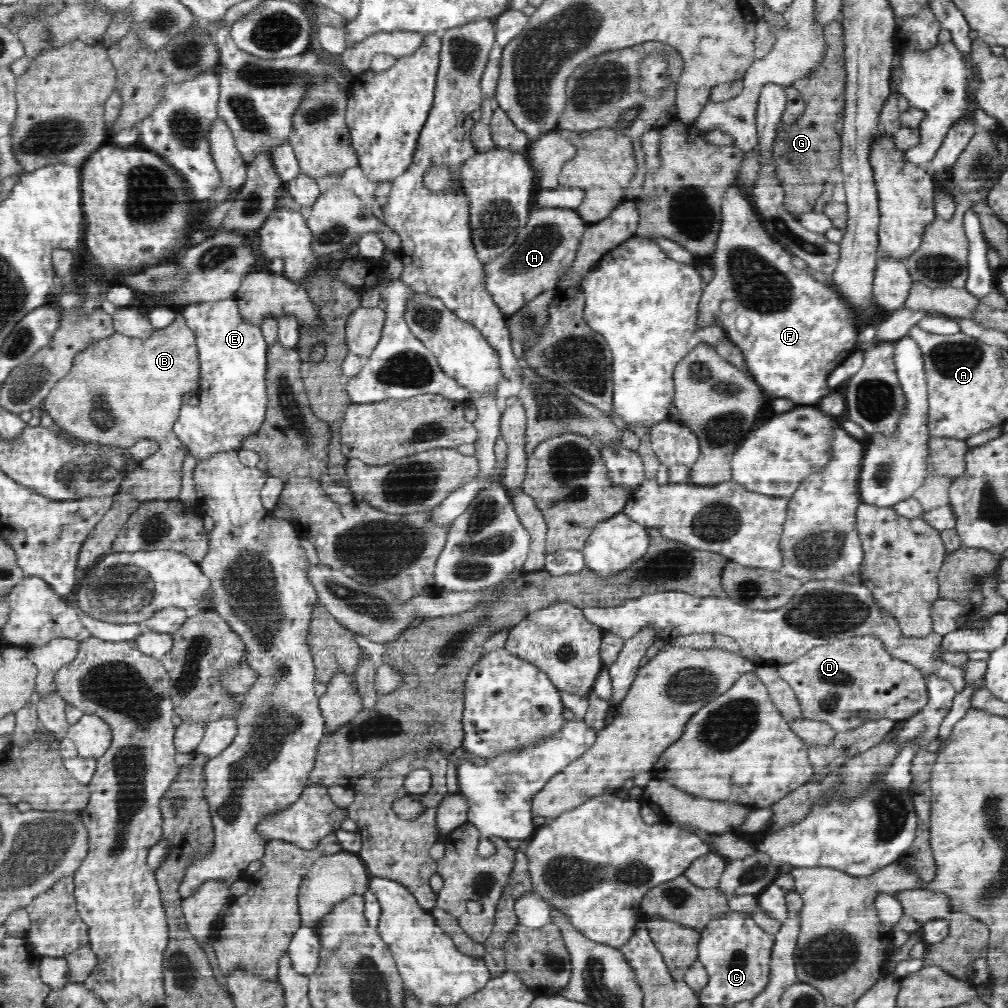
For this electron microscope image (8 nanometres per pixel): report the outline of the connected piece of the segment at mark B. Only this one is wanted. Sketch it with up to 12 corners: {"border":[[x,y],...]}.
{"border":[[177,311],[150,338],[114,332],[76,354],[42,405],[67,432],[159,450],[120,484],[178,499],[174,433],[198,391]]}

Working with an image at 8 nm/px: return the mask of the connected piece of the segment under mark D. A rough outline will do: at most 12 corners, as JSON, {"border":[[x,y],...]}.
{"border":[[874,633],[817,645],[778,674],[836,732],[906,720],[924,673]]}

